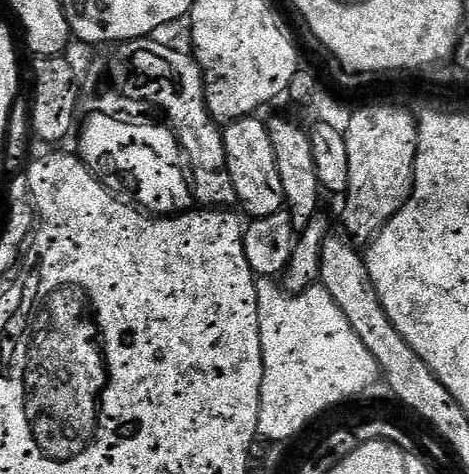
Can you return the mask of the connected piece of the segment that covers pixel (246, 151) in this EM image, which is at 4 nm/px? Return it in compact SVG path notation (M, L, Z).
M261 117L236 119L224 128L225 156L231 181L235 185L237 203L249 214L250 220L271 217L286 206L283 181L279 181L279 165L275 165L275 149L271 149L271 137L266 120Z

